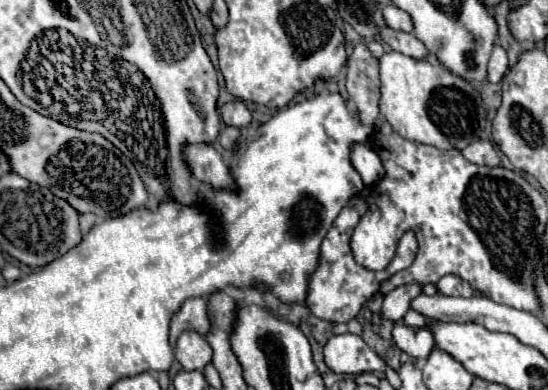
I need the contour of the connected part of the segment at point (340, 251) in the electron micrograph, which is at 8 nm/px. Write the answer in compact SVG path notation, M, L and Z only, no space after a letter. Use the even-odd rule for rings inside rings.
M353 197L339 213L339 217L335 219L333 227L329 229L327 237L323 239L321 243L321 251L319 251L319 265L317 269L311 273L309 277L309 285L307 285L307 307L309 311L319 317L319 319L325 319L325 321L333 321L333 323L347 323L351 321L359 309L363 307L365 301L369 301L377 291L379 291L379 285L381 281L385 281L389 277L387 271L383 273L375 273L375 271L369 271L369 269L361 269L353 255L351 255L351 247L349 247L349 241L351 241L351 235L353 235L353 229L357 227L359 219L363 217L365 213L365 199L363 197Z

